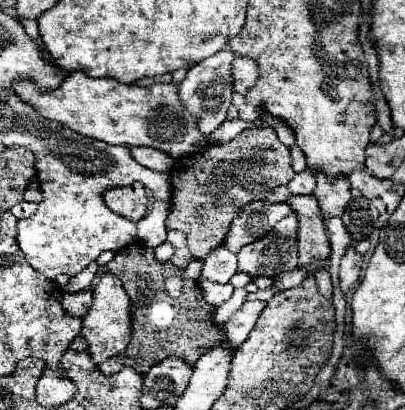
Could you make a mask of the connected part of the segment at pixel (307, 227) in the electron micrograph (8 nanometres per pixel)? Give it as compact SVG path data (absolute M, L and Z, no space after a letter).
M293 196L287 204L298 215L298 268L307 268L313 260L329 260L331 244L329 234L319 210L317 198L313 196Z

